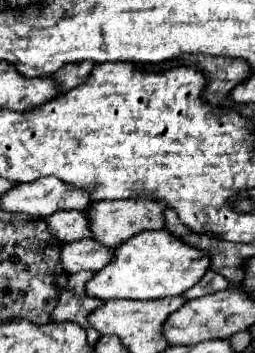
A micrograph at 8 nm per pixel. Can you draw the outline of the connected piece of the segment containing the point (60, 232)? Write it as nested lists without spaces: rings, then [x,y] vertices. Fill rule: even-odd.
[[[60,210],[60,214],[50,214],[44,218],[48,224],[48,232],[62,242],[74,242],[82,238],[90,238],[86,214],[78,210]]]

